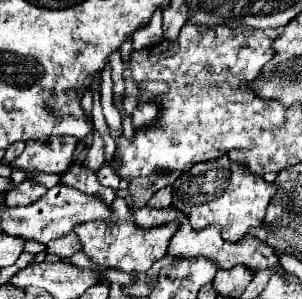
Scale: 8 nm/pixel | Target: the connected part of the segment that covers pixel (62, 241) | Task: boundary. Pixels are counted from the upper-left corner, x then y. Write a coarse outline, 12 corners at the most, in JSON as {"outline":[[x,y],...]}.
{"outline":[[74,232],[54,239],[46,245],[48,253],[61,258],[70,257],[78,250]]}

